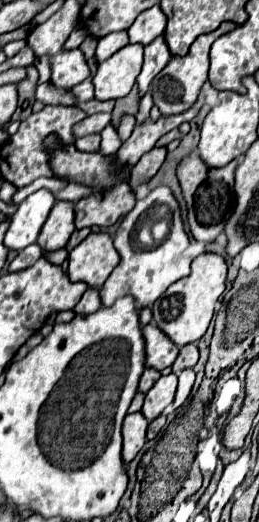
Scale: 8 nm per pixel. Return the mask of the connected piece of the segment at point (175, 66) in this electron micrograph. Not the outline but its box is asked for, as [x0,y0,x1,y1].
[150,22,236,116]

